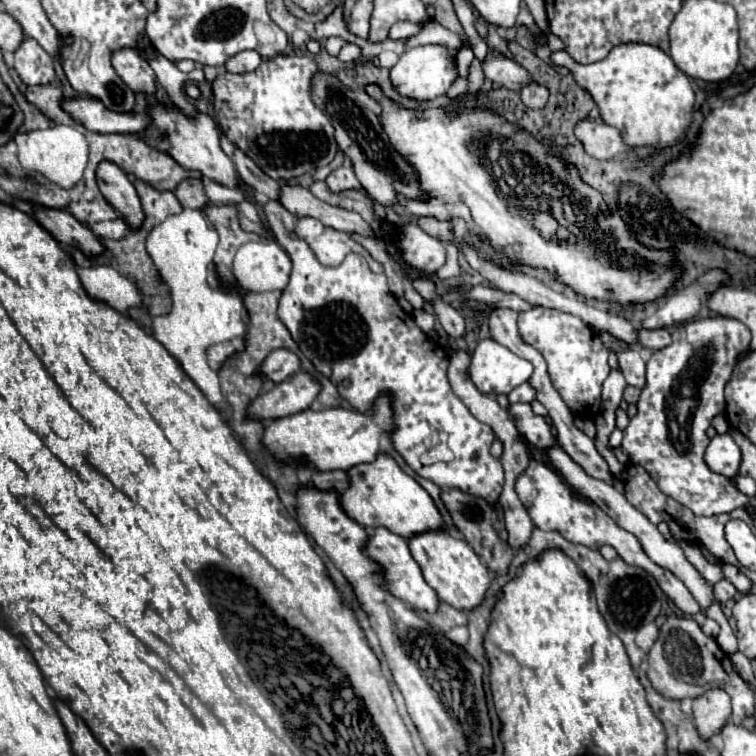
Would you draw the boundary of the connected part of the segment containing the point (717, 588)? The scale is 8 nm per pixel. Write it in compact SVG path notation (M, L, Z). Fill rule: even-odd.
M720 579L716 585L714 585L714 597L716 597L716 601L720 601L720 603L726 603L726 601L730 601L734 595L736 595L736 587L732 585L732 583L728 583L726 579Z

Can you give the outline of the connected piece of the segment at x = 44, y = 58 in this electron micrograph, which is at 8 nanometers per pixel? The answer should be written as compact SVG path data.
M24 39L14 53L14 69L26 85L48 85L56 79L52 57L34 39Z

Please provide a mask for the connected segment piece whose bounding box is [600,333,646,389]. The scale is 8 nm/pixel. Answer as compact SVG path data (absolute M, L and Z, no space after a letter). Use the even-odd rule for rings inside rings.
M602 333L600 337L608 349L618 351L618 363L620 363L620 369L626 377L626 383L632 387L644 389L646 387L646 361L644 361L640 349L636 349L636 347L632 349L630 345L620 343L610 333Z

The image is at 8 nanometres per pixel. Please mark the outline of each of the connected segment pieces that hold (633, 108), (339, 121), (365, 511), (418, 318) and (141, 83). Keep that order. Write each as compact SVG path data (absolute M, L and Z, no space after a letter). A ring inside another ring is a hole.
M622 43L614 47L606 59L592 65L580 65L572 61L568 53L556 51L552 53L552 61L574 75L576 83L596 101L604 123L618 127L628 145L652 149L674 145L692 123L694 91L690 79L660 47L648 43Z
M318 71L318 75L314 75L310 83L312 83L310 91L312 91L314 105L330 117L330 123L334 125L334 137L338 141L338 147L346 157L350 157L354 165L354 173L358 181L362 183L362 187L366 189L366 193L388 207L396 203L396 193L404 193L406 197L412 197L412 199L426 199L426 195L418 187L416 171L406 163L406 159L398 151L394 151L394 147L390 145L382 129L378 115L370 111L368 107L364 107L356 99L352 89L344 87L330 73ZM348 119L350 119L350 125L348 125Z
M382 453L376 463L356 465L348 469L348 475L350 487L340 495L340 503L344 511L360 525L366 525L368 531L386 527L404 539L412 539L414 535L444 527L444 519L432 497L418 485L416 479L406 475L390 455Z
M420 309L420 311L412 311L412 315L414 315L414 321L418 323L418 327L424 329L426 333L434 327L434 317L430 313L426 313L426 311Z
M120 49L112 55L112 65L120 79L134 91L144 95L156 93L154 71L146 59L142 59L134 49Z

